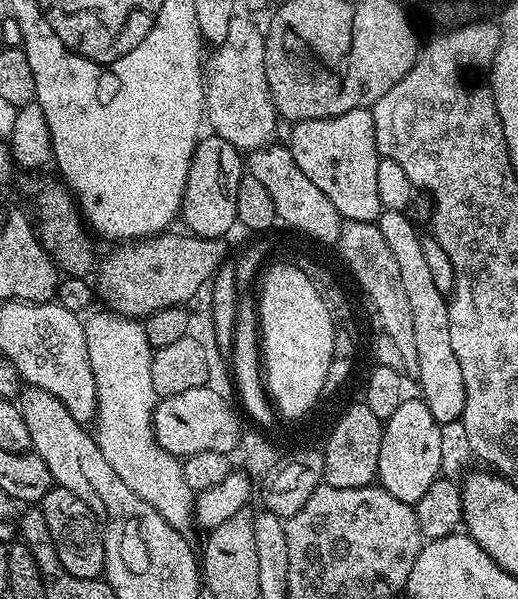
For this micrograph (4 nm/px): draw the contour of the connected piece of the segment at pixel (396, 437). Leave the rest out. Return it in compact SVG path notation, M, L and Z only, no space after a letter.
M421 397L403 398L400 409L384 420L380 441L380 465L377 482L392 497L413 505L424 497L428 485L439 478L441 472L440 437L442 424L432 417L432 409Z

